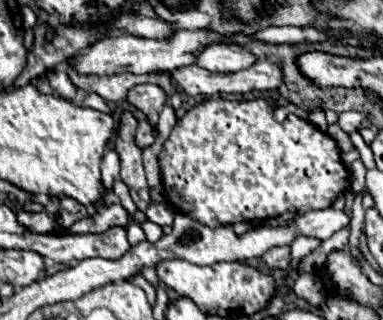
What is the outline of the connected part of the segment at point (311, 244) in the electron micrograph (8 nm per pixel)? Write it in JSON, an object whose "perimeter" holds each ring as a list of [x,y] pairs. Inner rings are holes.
{"perimeter":[[[296,236],[294,242],[292,242],[292,262],[290,262],[290,268],[296,268],[298,266],[298,260],[304,256],[304,254],[310,254],[312,250],[316,250],[320,246],[322,240],[318,238],[310,238],[310,236]]]}

